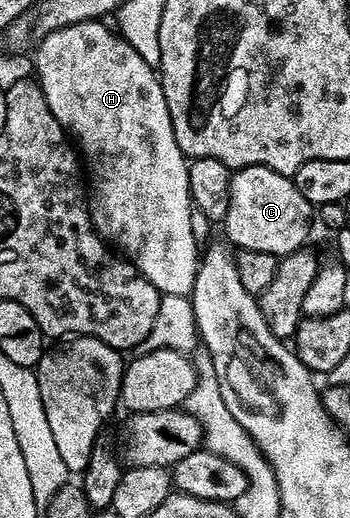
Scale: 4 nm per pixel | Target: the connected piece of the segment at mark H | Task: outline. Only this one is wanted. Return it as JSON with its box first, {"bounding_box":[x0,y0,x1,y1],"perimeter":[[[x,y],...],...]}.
{"bounding_box":[33,20,201,297],"perimeter":[[[86,20],[77,22],[73,26],[65,26],[61,30],[50,32],[48,36],[42,37],[38,41],[39,49],[33,52],[34,75],[45,94],[45,102],[49,102],[49,110],[53,114],[53,118],[57,118],[63,131],[73,137],[78,151],[84,157],[87,155],[91,159],[88,164],[86,161],[85,168],[89,173],[89,196],[93,201],[91,222],[95,225],[96,232],[103,237],[108,245],[114,246],[126,259],[130,260],[141,275],[149,278],[149,282],[153,282],[155,289],[162,295],[190,297],[197,278],[201,248],[195,243],[190,225],[192,202],[189,190],[189,170],[187,169],[189,160],[184,156],[181,146],[177,146],[177,138],[173,134],[173,122],[169,118],[169,106],[165,106],[165,94],[162,84],[159,83],[156,69],[147,64],[145,58],[141,58],[141,54],[137,54],[137,50],[133,50],[133,46],[129,46],[129,42],[123,39],[114,27],[106,28],[105,25],[106,23],[97,20]]]}

